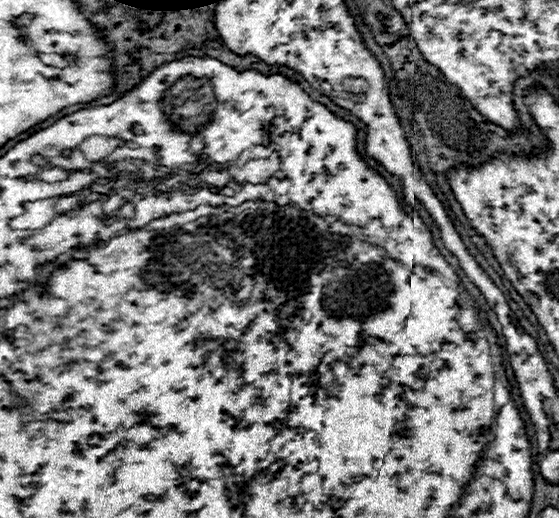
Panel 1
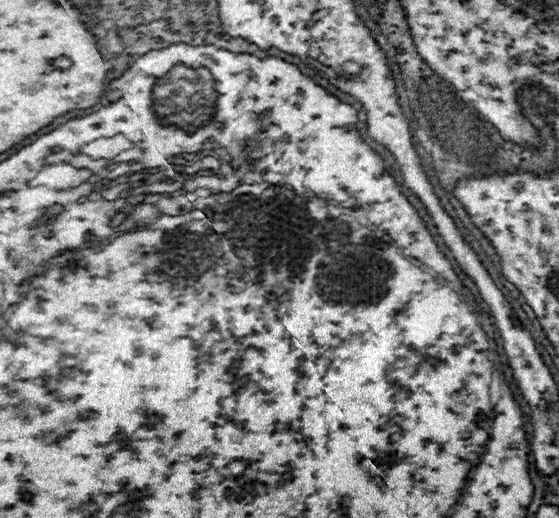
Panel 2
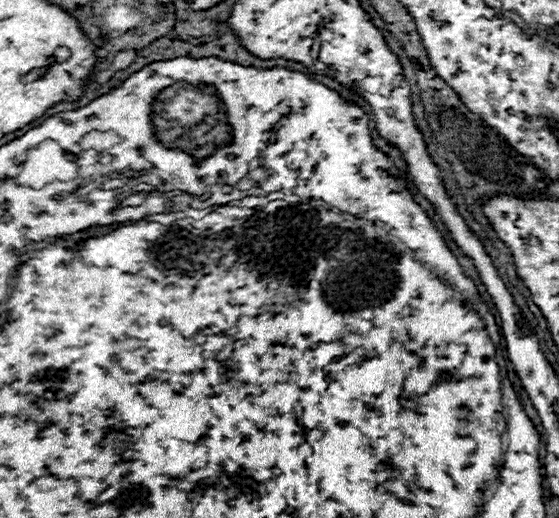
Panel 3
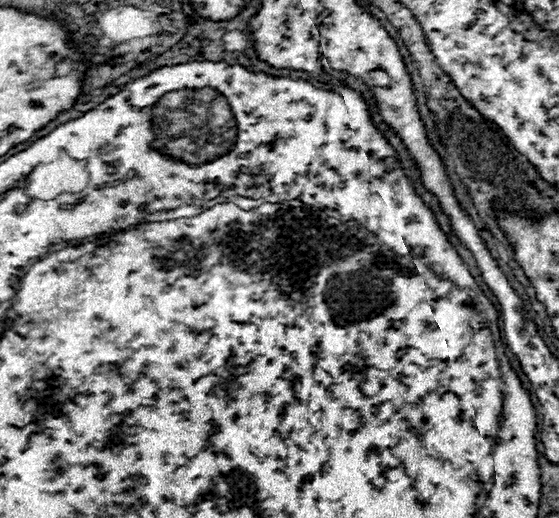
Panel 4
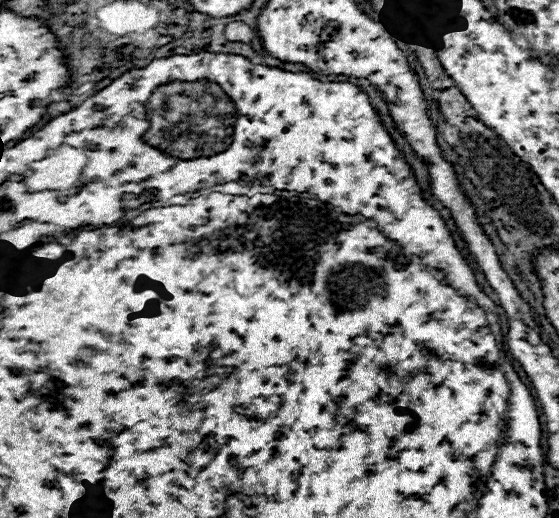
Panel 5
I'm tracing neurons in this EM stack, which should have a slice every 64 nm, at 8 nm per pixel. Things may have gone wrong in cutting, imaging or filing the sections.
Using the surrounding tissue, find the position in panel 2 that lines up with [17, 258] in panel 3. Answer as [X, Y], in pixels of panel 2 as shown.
[25, 268]

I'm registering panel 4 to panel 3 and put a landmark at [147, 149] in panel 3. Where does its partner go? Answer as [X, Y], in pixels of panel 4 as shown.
[150, 152]

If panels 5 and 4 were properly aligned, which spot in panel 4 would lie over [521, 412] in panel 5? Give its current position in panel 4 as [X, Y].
[518, 404]

